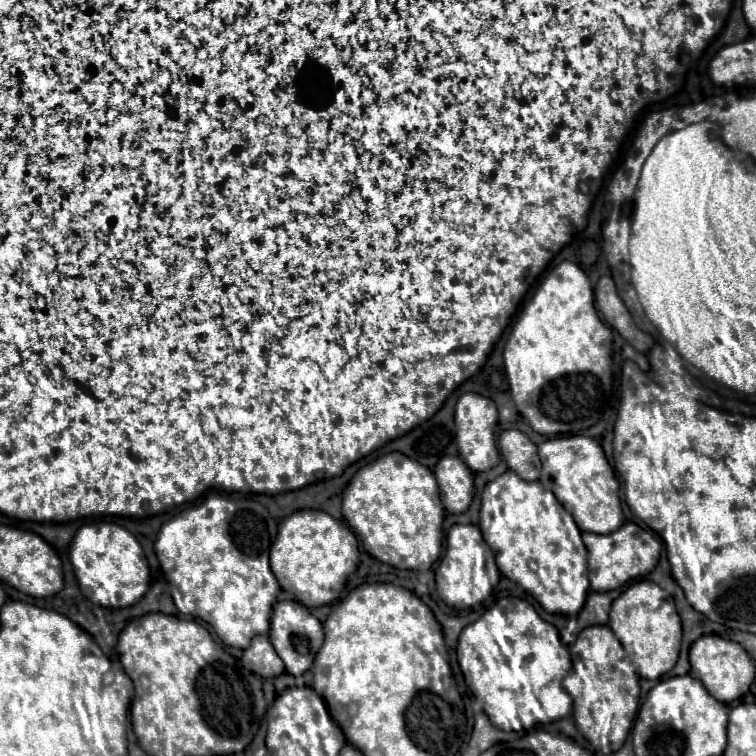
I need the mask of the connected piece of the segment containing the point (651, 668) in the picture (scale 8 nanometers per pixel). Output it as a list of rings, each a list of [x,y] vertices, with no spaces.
[[[641,579],[629,585],[611,605],[609,627],[621,641],[627,657],[633,661],[641,677],[659,679],[675,667],[681,645],[681,619],[677,615],[673,597],[657,583]]]

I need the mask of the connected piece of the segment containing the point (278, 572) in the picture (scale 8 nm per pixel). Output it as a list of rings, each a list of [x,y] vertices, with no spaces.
[[[303,509],[289,515],[281,525],[271,547],[271,571],[281,589],[295,595],[309,609],[335,601],[347,583],[347,577],[357,569],[359,543],[355,533],[325,511]]]

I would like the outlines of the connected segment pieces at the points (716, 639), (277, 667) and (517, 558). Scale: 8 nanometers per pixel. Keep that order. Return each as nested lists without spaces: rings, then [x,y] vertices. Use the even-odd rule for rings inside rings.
[[[703,635],[699,637],[689,651],[691,675],[697,677],[705,689],[723,703],[731,703],[745,693],[749,693],[751,683],[755,679],[755,661],[747,655],[747,651],[735,641],[719,637],[719,635]]]
[[[257,635],[251,641],[251,647],[243,651],[241,665],[253,673],[257,673],[263,679],[273,679],[281,673],[285,673],[283,661],[277,657],[273,645],[269,645],[267,635]]]
[[[505,471],[495,481],[487,483],[481,499],[483,503],[478,526],[485,543],[495,553],[501,575],[511,579],[513,583],[519,583],[525,591],[529,591],[543,605],[545,611],[577,615],[589,593],[589,577],[587,577],[587,549],[581,541],[581,531],[575,525],[573,517],[539,481],[523,481],[513,471]]]

